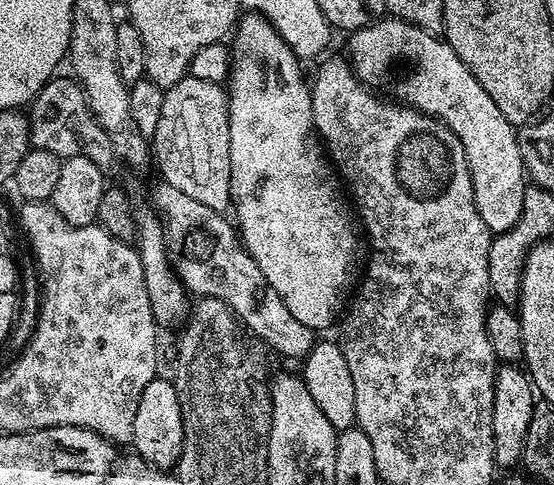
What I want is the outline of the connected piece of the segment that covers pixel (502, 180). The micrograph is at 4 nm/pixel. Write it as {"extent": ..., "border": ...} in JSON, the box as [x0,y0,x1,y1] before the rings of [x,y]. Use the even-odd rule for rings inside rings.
{"extent":[348,16,527,234],"border":[[[382,16],[369,26],[361,30],[352,31],[348,35],[349,54],[353,73],[370,88],[390,86],[392,97],[400,100],[404,105],[444,122],[445,127],[463,144],[463,152],[467,156],[467,164],[473,181],[475,192],[475,208],[479,208],[479,216],[483,216],[483,224],[493,234],[507,232],[507,228],[515,228],[515,220],[519,220],[519,212],[523,212],[523,192],[527,185],[527,175],[523,156],[519,152],[517,143],[518,127],[499,112],[495,100],[483,92],[483,84],[475,80],[473,73],[459,60],[459,56],[445,41],[444,37],[436,33],[419,28],[415,24],[407,24],[403,20],[392,16]]]}

